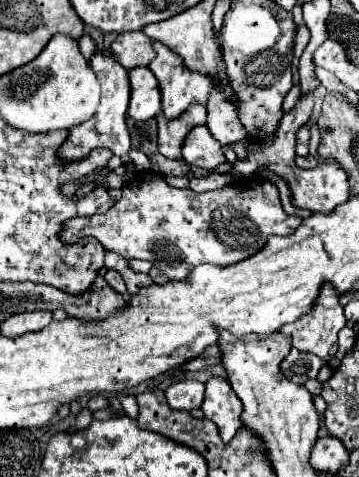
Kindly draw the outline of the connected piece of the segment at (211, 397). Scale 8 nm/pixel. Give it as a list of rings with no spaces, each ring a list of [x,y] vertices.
[[[212,377],[206,383],[206,395],[204,395],[202,411],[204,411],[206,419],[216,423],[224,443],[230,443],[230,439],[242,427],[242,421],[240,421],[242,403],[238,401],[236,393],[230,389],[230,383],[226,379]]]

